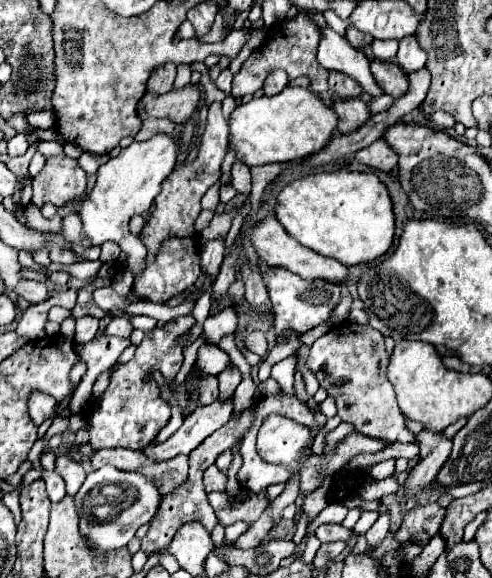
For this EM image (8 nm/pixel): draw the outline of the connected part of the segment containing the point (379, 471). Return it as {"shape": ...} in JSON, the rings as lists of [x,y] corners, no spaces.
{"shape":[[[395,459],[385,460],[374,465],[370,471],[373,479],[383,480],[390,477],[395,472]]]}

